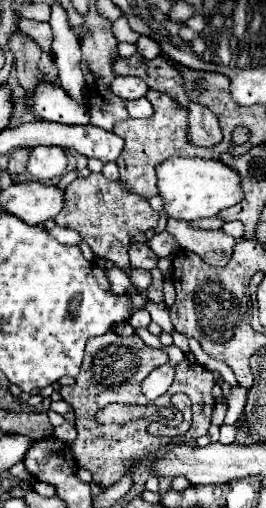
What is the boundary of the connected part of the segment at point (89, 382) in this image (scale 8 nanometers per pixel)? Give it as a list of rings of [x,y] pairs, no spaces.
[[[114,332],[92,338],[84,350],[84,362],[74,386],[60,386],[62,398],[76,412],[78,438],[72,442],[72,452],[80,468],[92,472],[94,482],[102,482],[106,488],[116,484],[132,466],[146,460],[146,442],[136,442],[138,422],[128,424],[98,424],[96,412],[108,404],[142,404],[148,402],[140,390],[142,380],[156,368],[168,362],[168,354],[162,348],[148,346],[140,336],[128,338]]]

